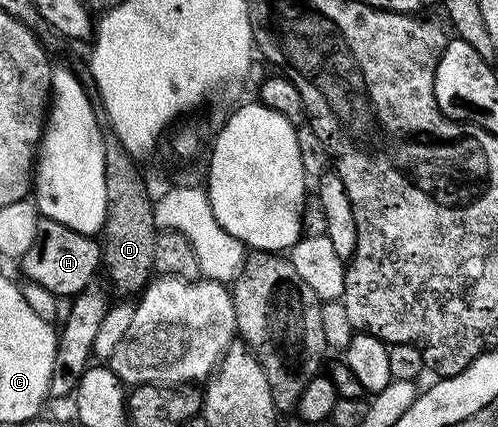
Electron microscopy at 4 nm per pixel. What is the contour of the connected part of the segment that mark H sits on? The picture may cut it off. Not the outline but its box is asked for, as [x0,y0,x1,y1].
[21,217,101,300]

